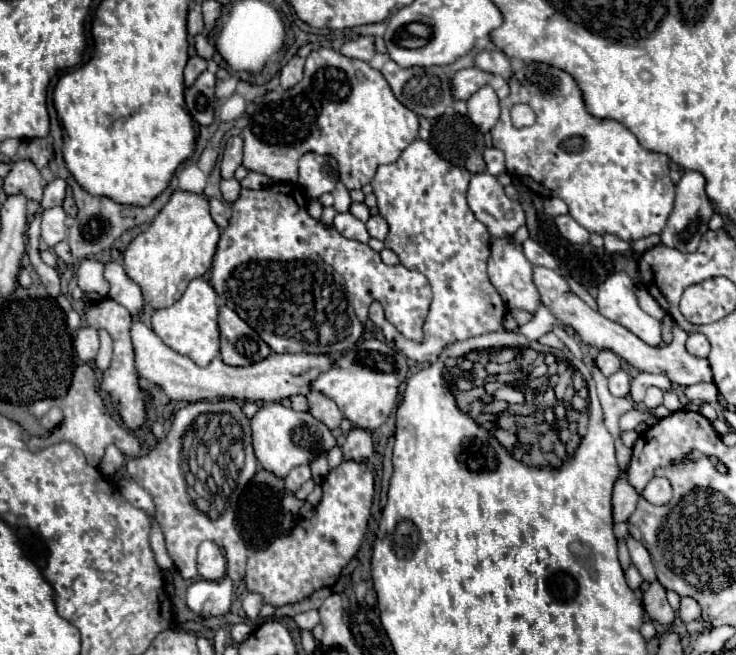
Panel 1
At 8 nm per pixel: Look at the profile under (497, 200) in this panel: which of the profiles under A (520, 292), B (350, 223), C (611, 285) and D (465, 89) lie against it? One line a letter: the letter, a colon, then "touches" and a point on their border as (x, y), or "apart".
A: touches (502, 237)
B: apart
C: apart
D: apart

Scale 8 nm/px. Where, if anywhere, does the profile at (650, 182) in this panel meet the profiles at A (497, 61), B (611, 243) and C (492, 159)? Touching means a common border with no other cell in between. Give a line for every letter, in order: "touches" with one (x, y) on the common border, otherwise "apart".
A: touches (512, 72)
B: touches (616, 235)
C: touches (503, 155)

